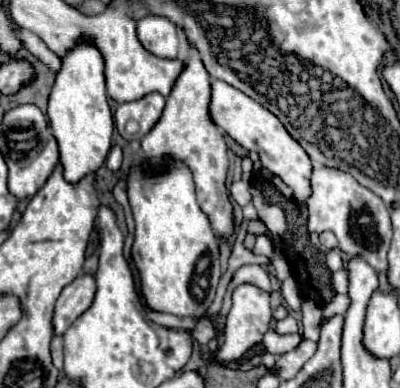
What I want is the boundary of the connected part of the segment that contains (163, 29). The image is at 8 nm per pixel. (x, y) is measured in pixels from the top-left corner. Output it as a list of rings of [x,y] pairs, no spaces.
[[[146,16],[138,20],[138,38],[142,46],[158,58],[176,58],[180,48],[178,28],[164,16]]]

